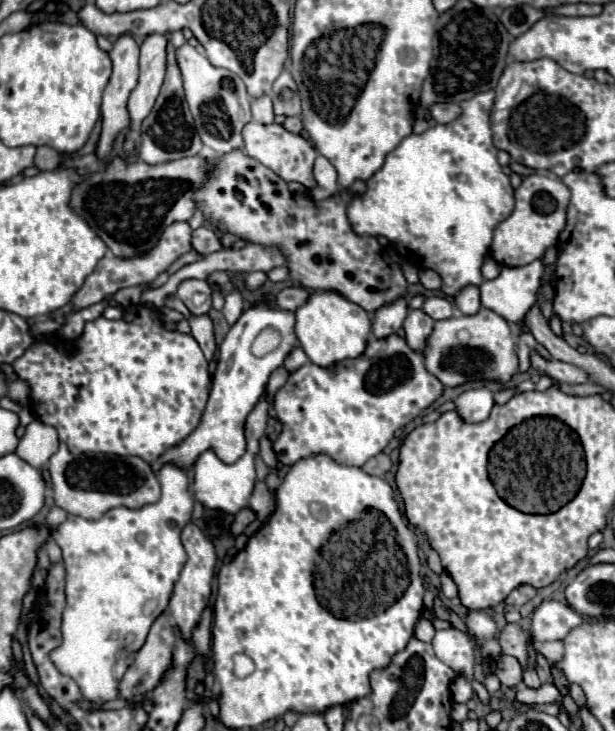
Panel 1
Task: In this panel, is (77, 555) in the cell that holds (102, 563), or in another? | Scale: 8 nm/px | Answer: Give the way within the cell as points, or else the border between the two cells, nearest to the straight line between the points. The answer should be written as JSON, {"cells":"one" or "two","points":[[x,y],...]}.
{"cells":"one","points":[[88,562]]}

